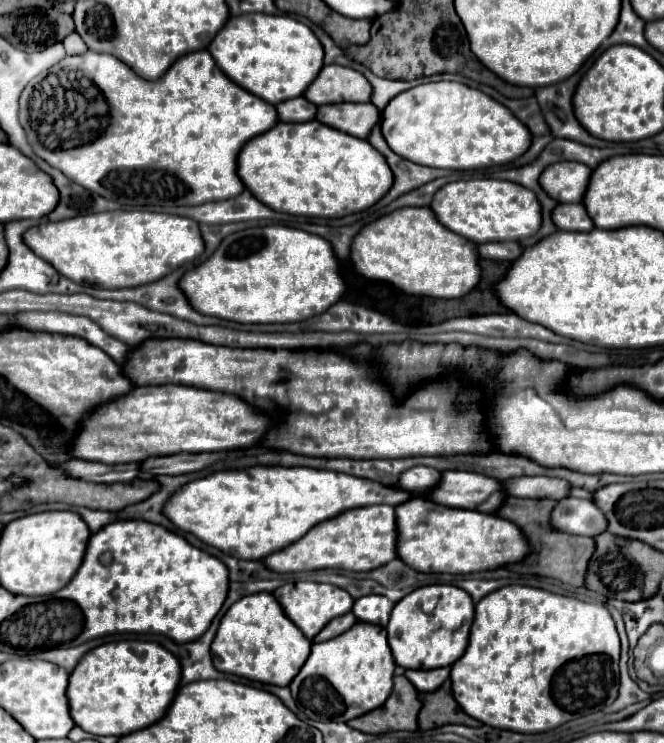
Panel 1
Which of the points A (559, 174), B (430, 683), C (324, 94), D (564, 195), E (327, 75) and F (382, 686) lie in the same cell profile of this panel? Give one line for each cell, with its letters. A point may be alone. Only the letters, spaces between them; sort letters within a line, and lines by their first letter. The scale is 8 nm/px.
A D
B
C E
F

